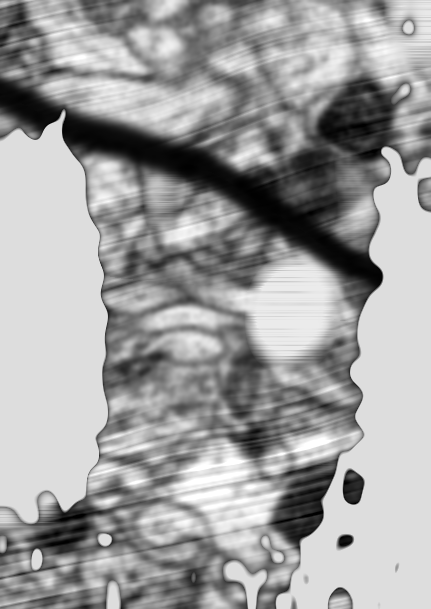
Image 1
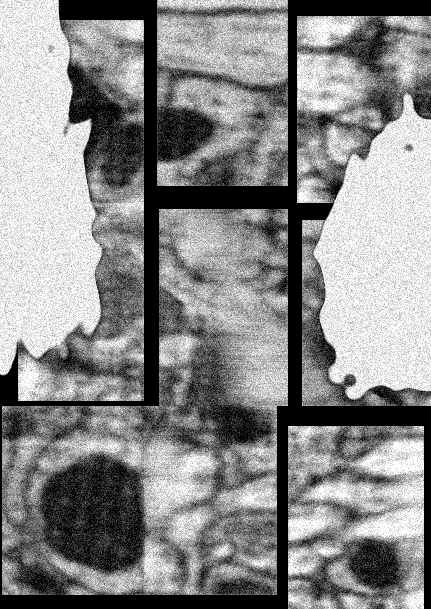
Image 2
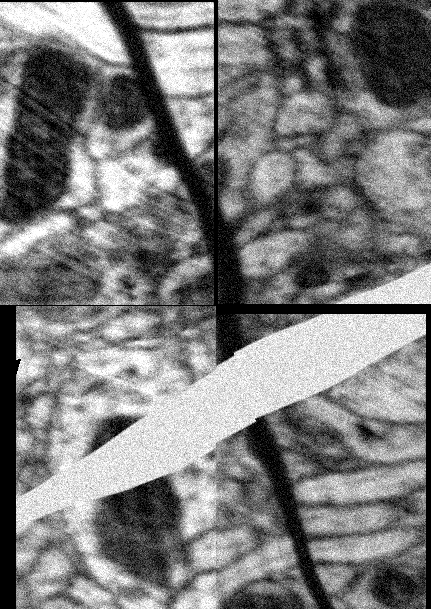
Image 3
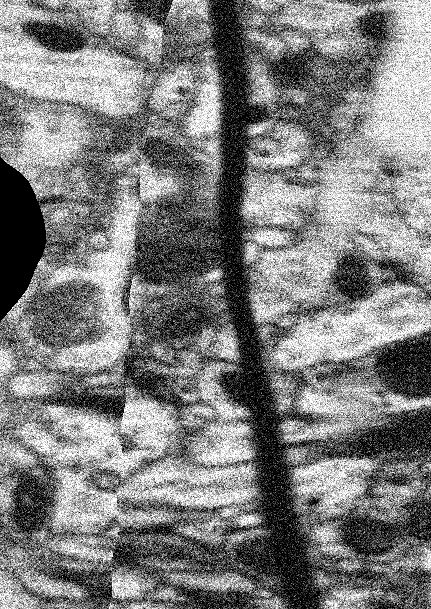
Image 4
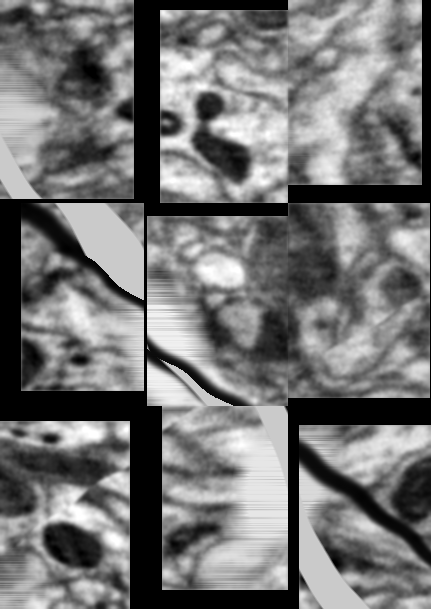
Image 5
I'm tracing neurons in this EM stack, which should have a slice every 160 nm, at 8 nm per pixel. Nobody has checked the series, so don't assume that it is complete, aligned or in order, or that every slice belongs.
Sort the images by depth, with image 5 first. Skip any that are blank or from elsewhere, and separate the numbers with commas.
5, 4, 3, 2, 1

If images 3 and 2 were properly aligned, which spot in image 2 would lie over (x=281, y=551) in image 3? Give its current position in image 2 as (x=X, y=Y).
(x=242, y=523)

